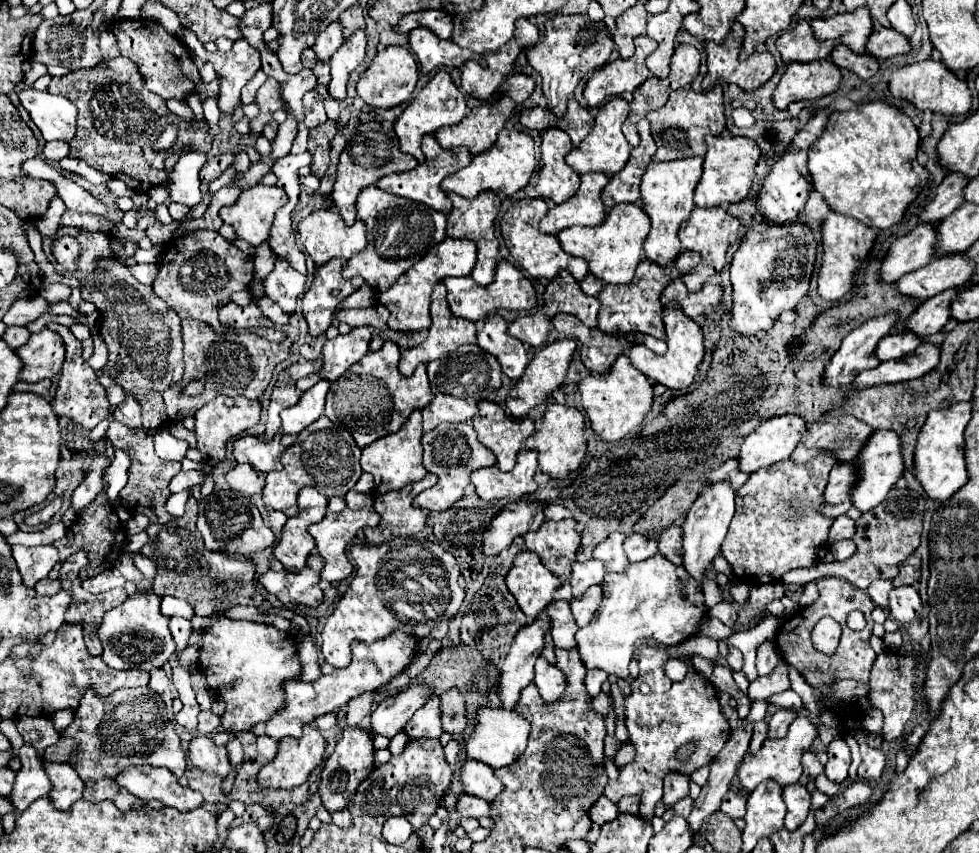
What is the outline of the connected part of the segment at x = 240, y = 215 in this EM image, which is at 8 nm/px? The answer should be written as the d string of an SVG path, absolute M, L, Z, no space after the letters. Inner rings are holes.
M255 186L243 192L235 204L221 208L221 220L233 226L235 234L259 246L269 236L275 212L287 202L287 194L277 186Z

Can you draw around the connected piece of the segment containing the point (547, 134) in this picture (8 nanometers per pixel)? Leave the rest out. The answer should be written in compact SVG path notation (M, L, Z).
M547 128L541 132L541 140L541 170L535 190L553 204L567 202L579 188L579 174L565 164L565 156L573 148L571 138L561 128Z

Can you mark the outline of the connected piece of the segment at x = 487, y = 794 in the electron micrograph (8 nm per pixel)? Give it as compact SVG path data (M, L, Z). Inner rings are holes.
M473 760L463 762L461 784L463 784L463 794L485 798L487 802L493 802L497 794L501 794L503 790L503 784L495 778L493 768L485 766L483 762L473 762Z

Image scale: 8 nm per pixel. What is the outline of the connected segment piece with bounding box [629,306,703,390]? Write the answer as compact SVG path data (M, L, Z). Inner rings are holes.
M665 306L663 310L663 324L667 334L667 352L657 356L651 350L643 350L643 346L631 346L629 358L637 370L641 370L647 378L665 384L673 390L687 390L697 376L697 366L703 360L703 334L701 328L683 314L681 306Z

